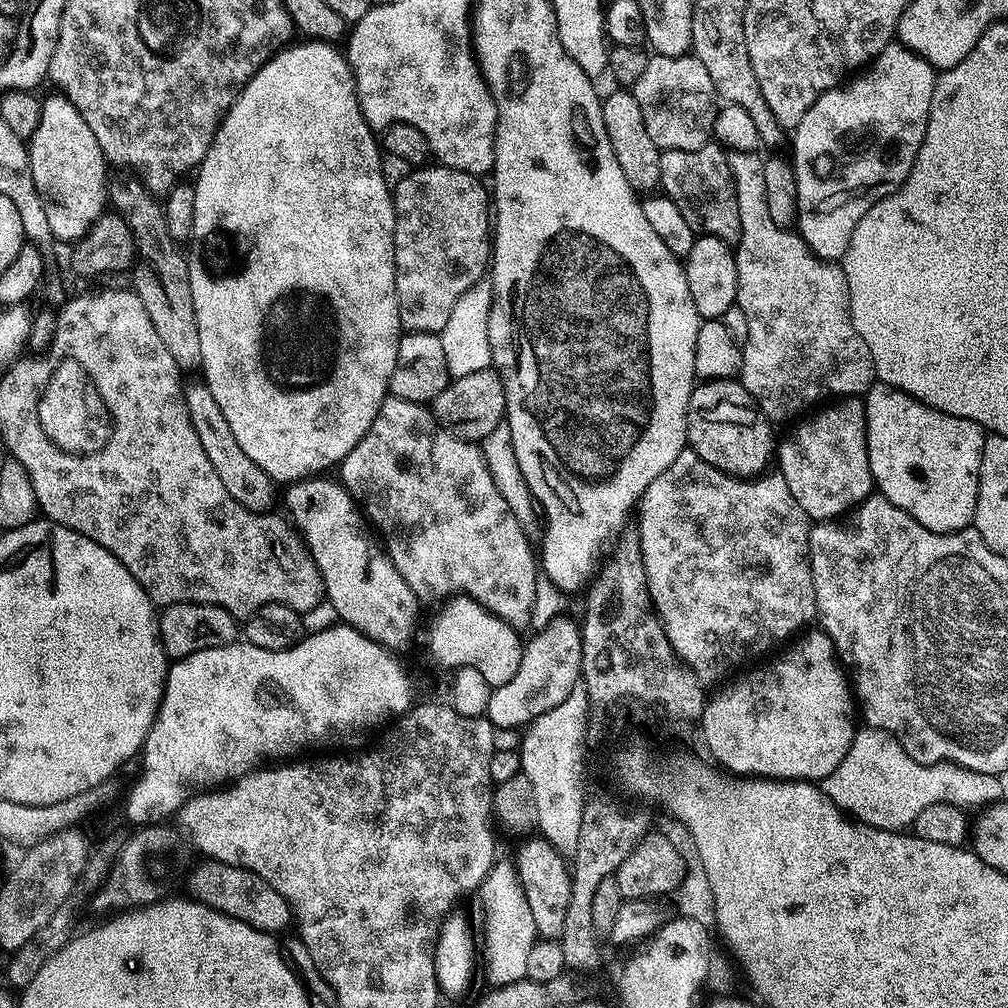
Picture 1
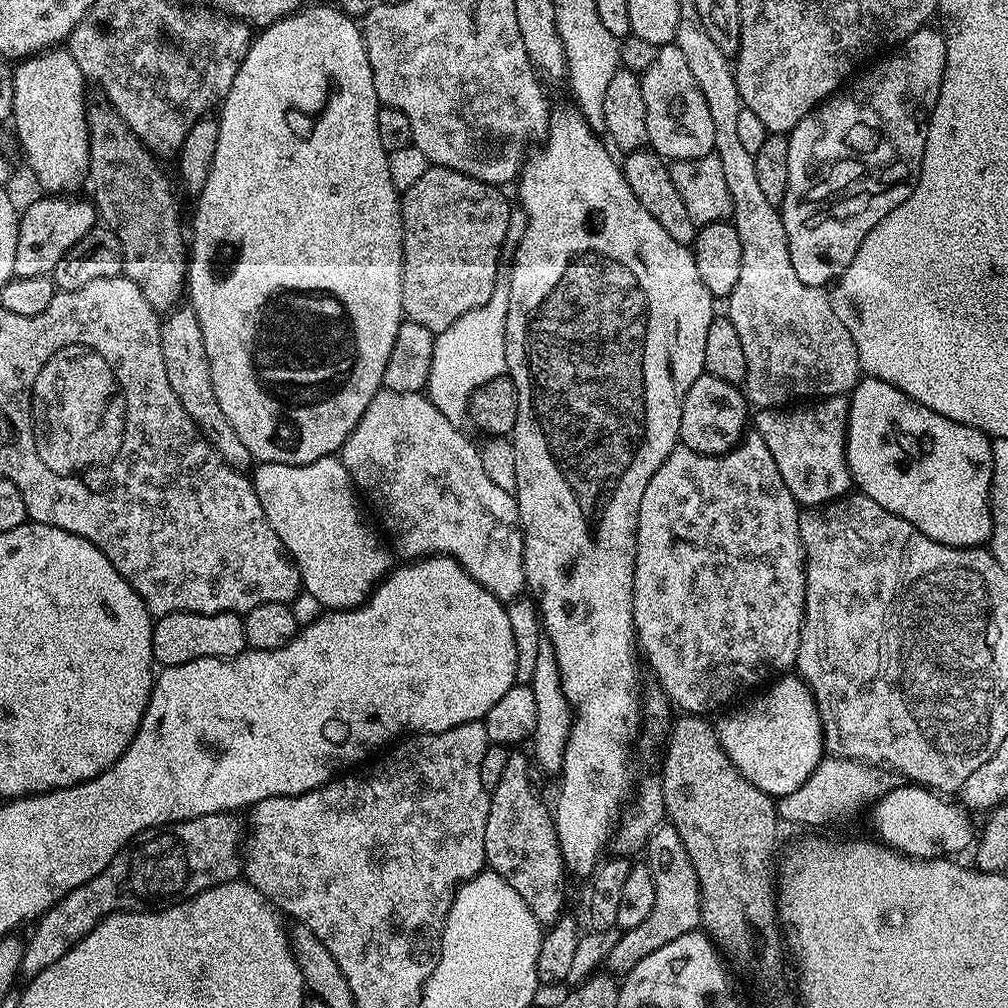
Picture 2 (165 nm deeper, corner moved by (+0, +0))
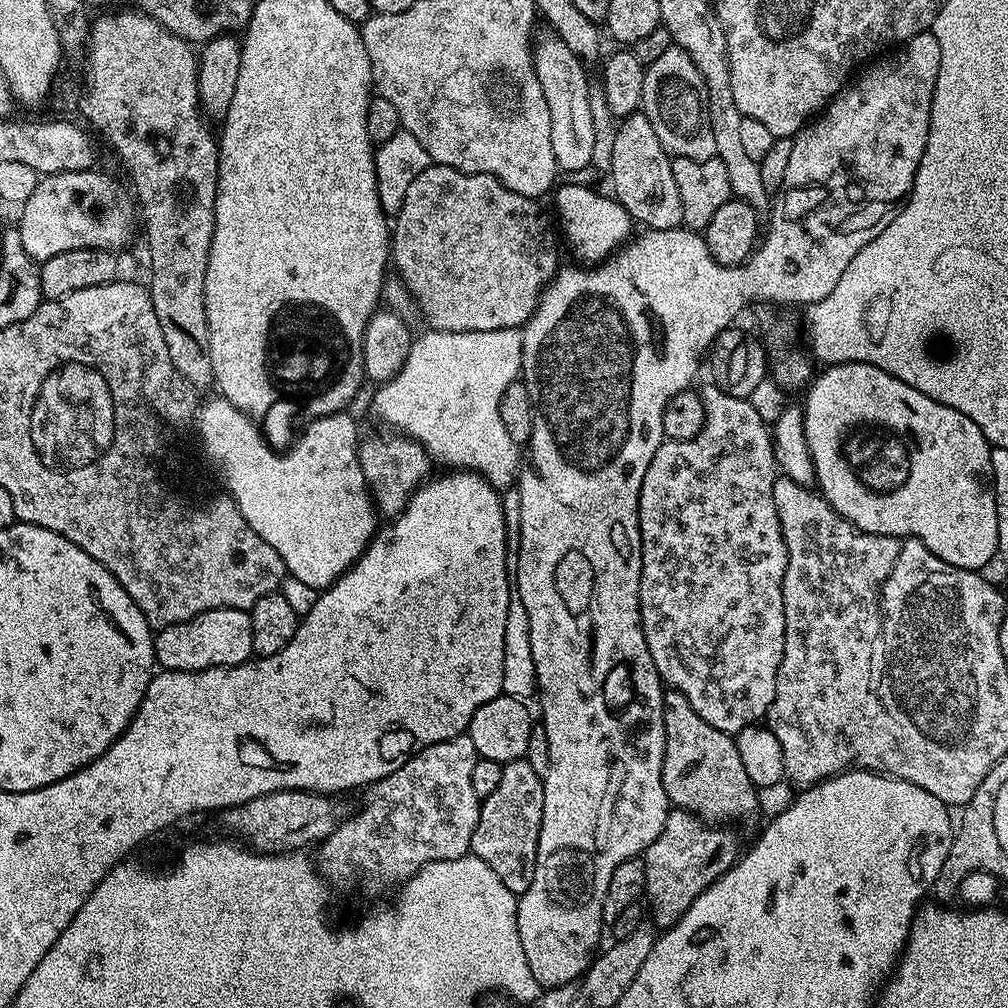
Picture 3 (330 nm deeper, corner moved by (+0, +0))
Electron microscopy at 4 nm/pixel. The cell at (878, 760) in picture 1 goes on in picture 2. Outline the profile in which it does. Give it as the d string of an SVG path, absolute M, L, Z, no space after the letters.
M825 758L821 760L820 765L814 770L814 774L810 774L810 778L806 778L806 782L802 782L802 786L798 786L798 790L794 790L794 794L786 794L776 800L776 814L781 821L784 820L788 824L812 824L816 820L816 816L836 816L839 812L852 812L855 808L864 808L875 805L876 801L889 791L890 784L884 781L883 767L875 764L865 764L862 760L846 760L843 758Z

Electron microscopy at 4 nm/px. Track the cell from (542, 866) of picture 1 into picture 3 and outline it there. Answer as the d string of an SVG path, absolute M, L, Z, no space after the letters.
M527 758L512 760L504 765L502 782L498 782L498 790L490 794L480 805L478 826L474 826L474 838L470 849L471 855L482 858L498 878L502 878L502 886L519 898L530 886L530 878L534 878L534 862L538 858L538 834L542 830L542 806L544 805L544 781L530 767Z

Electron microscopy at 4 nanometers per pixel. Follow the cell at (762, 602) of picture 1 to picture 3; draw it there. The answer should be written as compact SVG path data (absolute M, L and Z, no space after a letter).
M708 382L705 388L699 389L700 399L704 405L704 428L693 440L665 439L660 449L642 478L640 491L640 553L642 570L640 571L640 625L654 658L656 672L668 688L686 694L686 702L694 706L698 718L710 722L714 730L729 734L740 732L743 728L755 725L767 717L774 702L778 686L778 666L782 666L782 654L786 642L786 614L782 606L782 582L786 574L786 542L782 538L782 526L778 522L778 510L774 510L774 482L778 475L776 455L772 449L772 433L769 425L758 418L758 410L750 401L734 398L726 394L715 383Z

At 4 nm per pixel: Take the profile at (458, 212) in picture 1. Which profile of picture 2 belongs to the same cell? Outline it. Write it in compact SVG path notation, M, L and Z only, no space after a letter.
M429 166L426 174L422 174L422 178L418 178L418 182L414 182L414 186L410 186L410 190L403 192L400 201L400 217L404 223L402 306L404 307L404 314L407 319L426 327L433 334L439 334L445 332L450 326L454 326L454 322L458 322L458 318L462 318L462 314L466 314L470 310L478 310L483 304L490 302L490 294L494 294L494 286L496 285L498 277L501 275L500 251L504 248L504 239L508 236L508 223L512 220L512 212L508 209L508 204L504 201L504 196L500 192L503 191L497 185L487 184L478 178L470 178L458 170L438 168L435 166Z

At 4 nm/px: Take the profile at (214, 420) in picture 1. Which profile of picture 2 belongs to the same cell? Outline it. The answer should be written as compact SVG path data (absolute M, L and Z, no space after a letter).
M177 306L163 317L160 325L162 338L163 362L166 376L182 402L183 409L190 414L196 427L207 439L221 460L227 462L236 471L249 471L254 464L252 455L242 443L242 438L230 426L222 406L214 394L213 374L210 370L209 356L206 354L205 342L202 339L202 326L198 322L195 310L190 306Z

